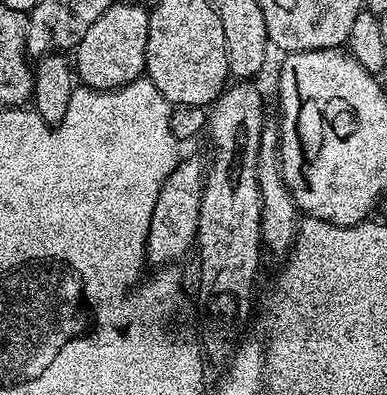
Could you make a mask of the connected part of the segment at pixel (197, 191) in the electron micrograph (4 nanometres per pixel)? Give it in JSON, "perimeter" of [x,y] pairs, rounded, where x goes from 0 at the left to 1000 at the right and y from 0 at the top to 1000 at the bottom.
{"perimeter":[[[475,397],[455,420],[426,466],[411,481],[411,494],[395,527],[395,547],[385,587],[380,590],[377,661],[401,671],[401,678],[432,678],[460,653],[473,653],[483,641],[496,641],[506,620],[504,600],[514,577],[519,547],[519,501],[525,496],[525,463],[530,458],[527,413],[514,413],[504,400]]]}

